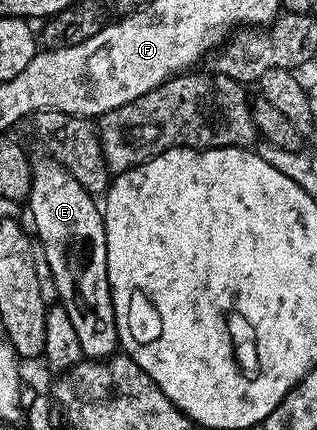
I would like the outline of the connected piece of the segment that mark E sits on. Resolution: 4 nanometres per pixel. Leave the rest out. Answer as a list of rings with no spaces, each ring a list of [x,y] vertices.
[[[44,155],[44,158],[41,161],[38,159],[32,161],[32,191],[28,194],[26,198],[26,206],[28,205],[28,209],[32,212],[32,221],[36,224],[36,233],[35,236],[38,238],[40,236],[40,241],[44,244],[44,253],[42,253],[42,260],[46,263],[50,263],[50,272],[54,274],[54,279],[56,280],[56,296],[58,298],[59,304],[64,305],[66,307],[66,311],[70,315],[70,323],[74,323],[74,332],[78,335],[78,343],[82,343],[82,351],[86,355],[96,355],[96,353],[100,349],[100,345],[113,345],[113,347],[119,346],[120,340],[118,339],[118,327],[116,326],[116,316],[114,315],[114,303],[112,302],[112,288],[110,287],[110,283],[108,282],[108,256],[106,255],[106,231],[104,230],[104,215],[101,209],[101,206],[98,204],[97,198],[93,196],[93,194],[88,193],[86,191],[86,187],[82,187],[82,183],[78,183],[78,179],[74,179],[74,175],[70,175],[70,171],[65,169],[63,165],[60,164],[59,161],[53,159],[51,156]]]

